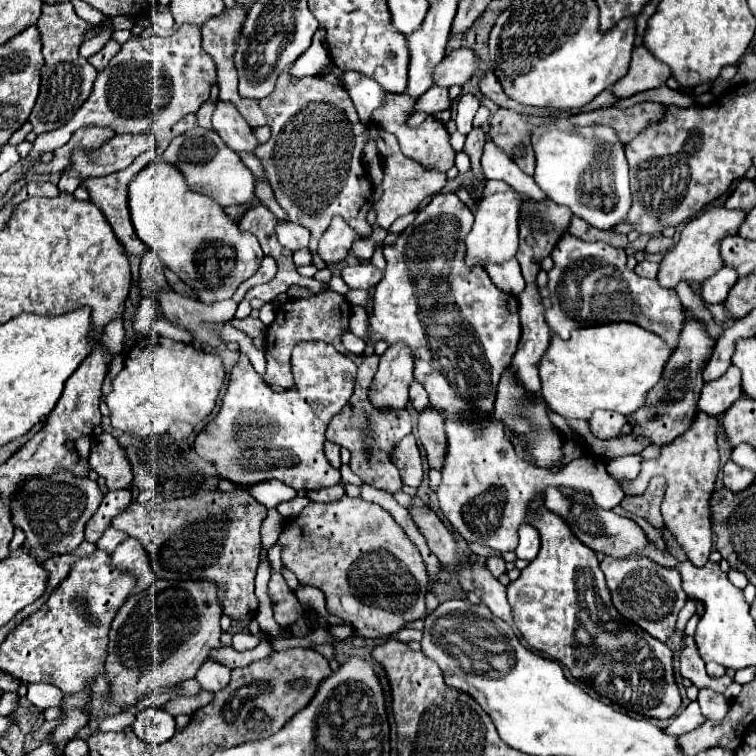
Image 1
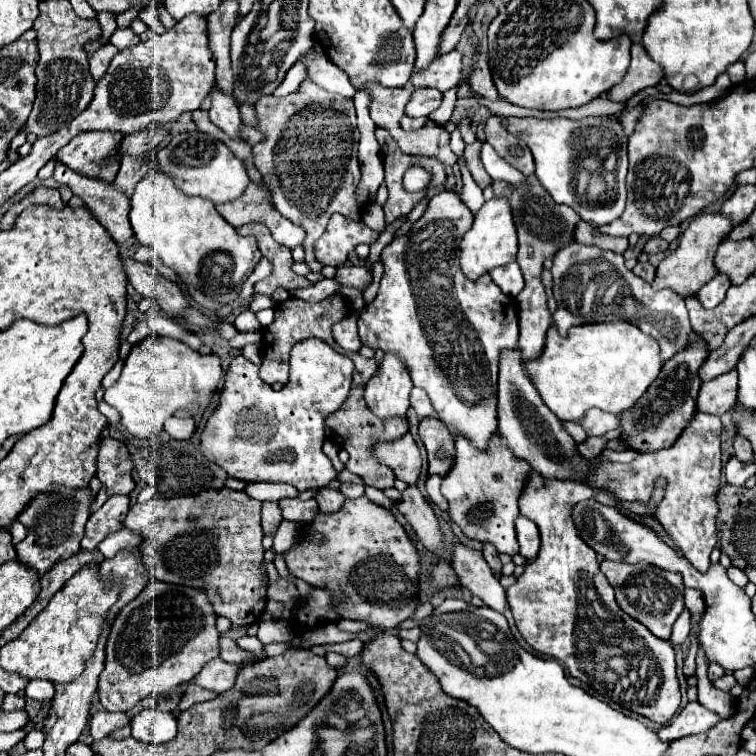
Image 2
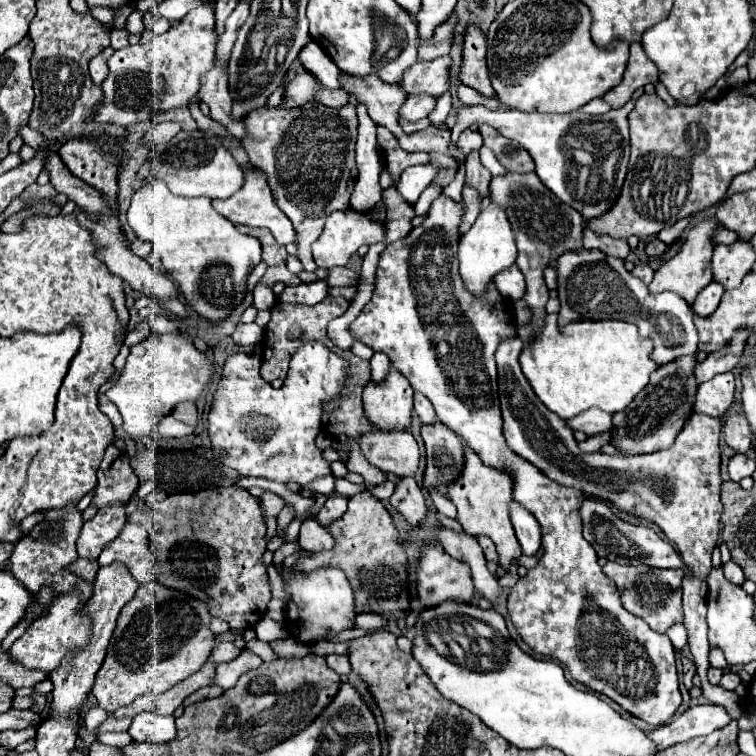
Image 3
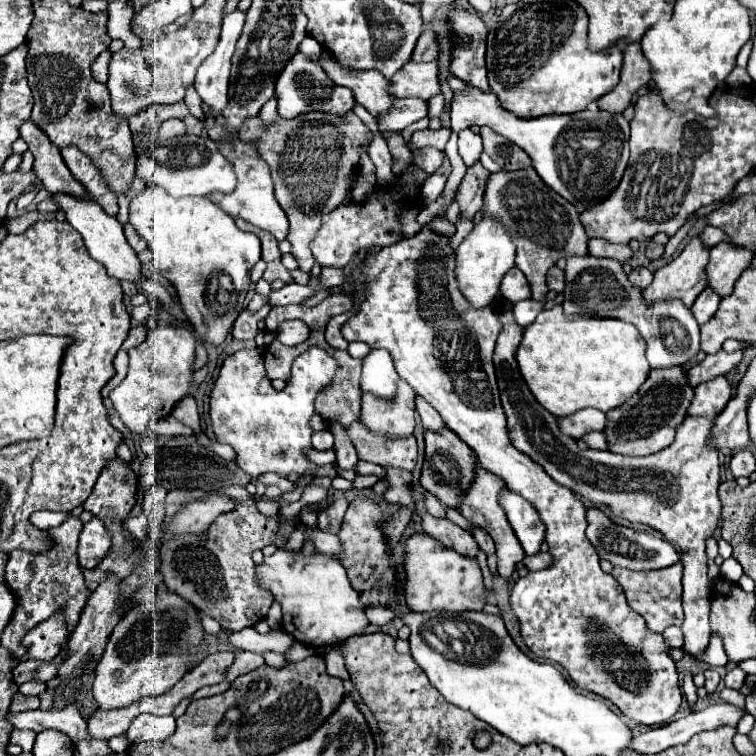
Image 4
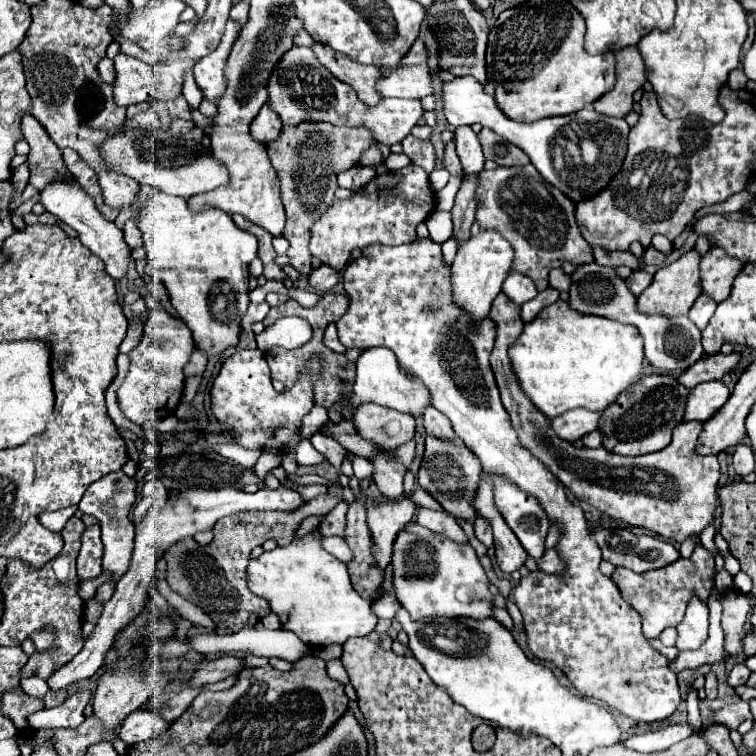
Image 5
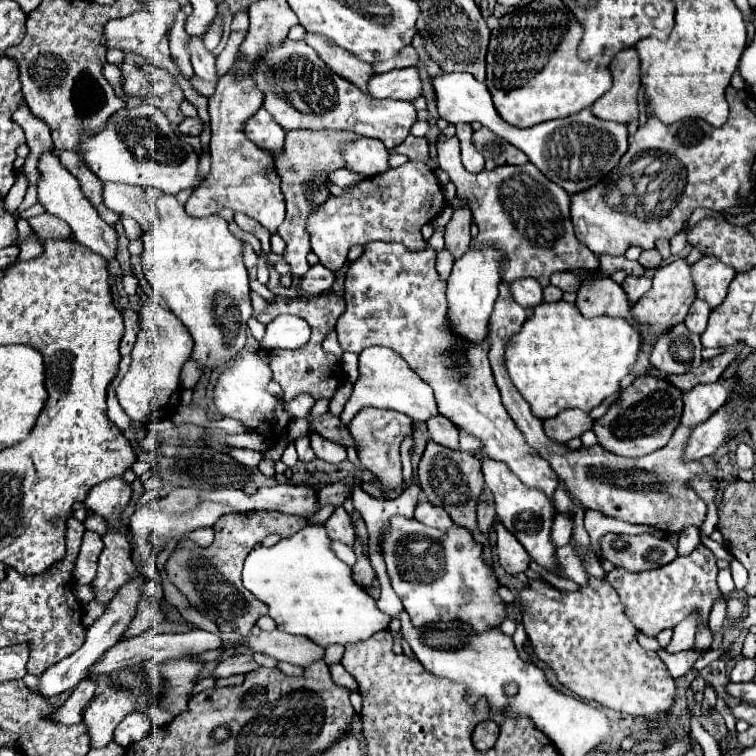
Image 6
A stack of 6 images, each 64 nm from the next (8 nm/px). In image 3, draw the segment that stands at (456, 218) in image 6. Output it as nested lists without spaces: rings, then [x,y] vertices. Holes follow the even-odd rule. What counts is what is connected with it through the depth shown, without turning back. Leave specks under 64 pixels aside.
[[[472,152],[468,158],[466,158],[466,184],[472,186],[480,198],[486,198],[488,196],[488,184],[490,184],[490,178],[492,174],[482,166],[480,158],[478,158],[478,152]]]

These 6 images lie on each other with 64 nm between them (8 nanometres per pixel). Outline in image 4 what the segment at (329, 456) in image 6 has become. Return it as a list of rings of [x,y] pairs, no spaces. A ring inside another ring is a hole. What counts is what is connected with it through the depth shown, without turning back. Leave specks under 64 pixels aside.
[[[322,430],[322,432],[314,432],[312,434],[312,446],[316,450],[334,450],[334,436],[330,430]]]

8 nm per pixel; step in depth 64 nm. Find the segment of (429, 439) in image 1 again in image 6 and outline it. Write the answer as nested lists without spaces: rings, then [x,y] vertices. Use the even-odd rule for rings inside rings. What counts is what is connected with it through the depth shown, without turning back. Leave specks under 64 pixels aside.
[[[430,440],[418,464],[418,484],[430,504],[444,508],[452,516],[454,524],[460,524],[472,530],[474,538],[480,544],[488,546],[488,538],[478,530],[478,522],[476,522],[476,502],[484,488],[484,476],[482,476],[480,460],[474,454],[464,452],[464,450],[450,450]]]

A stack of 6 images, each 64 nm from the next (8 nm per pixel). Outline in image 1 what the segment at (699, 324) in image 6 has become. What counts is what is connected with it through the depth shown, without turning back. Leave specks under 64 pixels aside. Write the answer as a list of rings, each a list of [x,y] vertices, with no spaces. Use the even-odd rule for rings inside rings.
[[[724,266],[720,272],[716,272],[712,278],[708,278],[708,280],[702,284],[702,288],[700,288],[702,300],[704,300],[706,304],[720,304],[720,302],[724,302],[726,296],[728,296],[728,290],[730,290],[730,288],[734,286],[734,282],[738,280],[736,276],[738,276],[738,274],[736,274],[734,268]]]

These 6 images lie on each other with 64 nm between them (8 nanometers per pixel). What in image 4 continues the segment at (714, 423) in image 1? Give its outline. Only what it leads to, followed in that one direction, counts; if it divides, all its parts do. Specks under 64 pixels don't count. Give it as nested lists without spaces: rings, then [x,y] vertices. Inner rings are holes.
[[[504,298],[500,304],[500,322],[502,332],[494,350],[494,368],[500,386],[502,406],[508,418],[508,430],[512,444],[536,460],[550,478],[558,484],[570,488],[576,496],[590,500],[592,504],[606,506],[614,516],[624,518],[632,524],[644,524],[658,530],[668,542],[686,550],[682,554],[684,562],[684,644],[682,650],[688,654],[700,654],[710,640],[710,580],[706,576],[706,538],[714,534],[722,506],[718,500],[720,486],[720,464],[718,452],[708,446],[708,434],[712,420],[700,416],[688,416],[676,430],[674,442],[650,456],[620,456],[608,450],[580,450],[574,438],[568,438],[560,432],[556,418],[544,410],[524,388],[522,376],[514,352],[522,340],[522,326],[514,320],[512,304]],[[726,688],[726,690],[720,692],[720,698],[722,698],[724,702],[728,702],[728,704],[734,704],[734,706],[740,706],[740,708],[744,706],[744,694],[738,692],[738,690]]]

